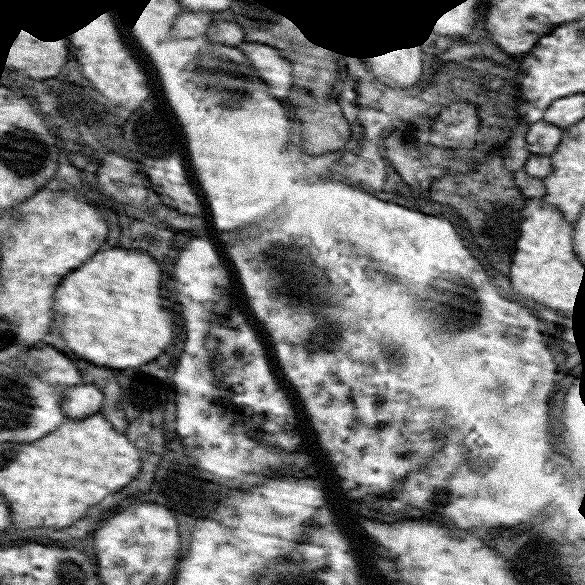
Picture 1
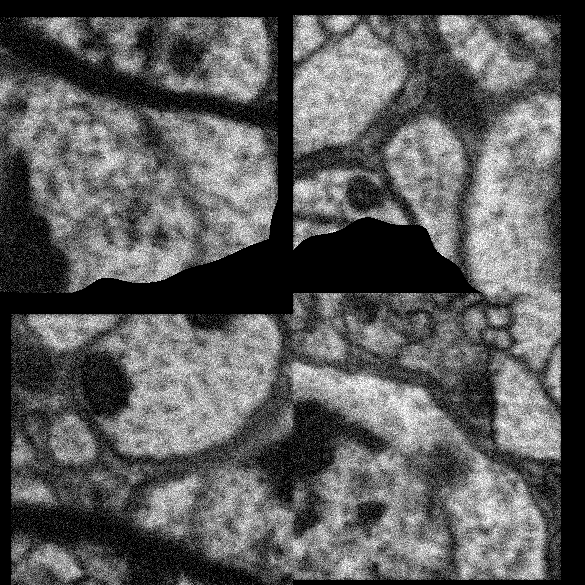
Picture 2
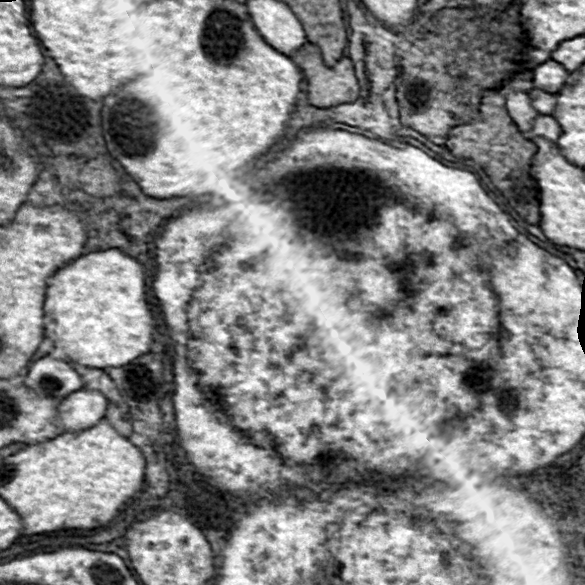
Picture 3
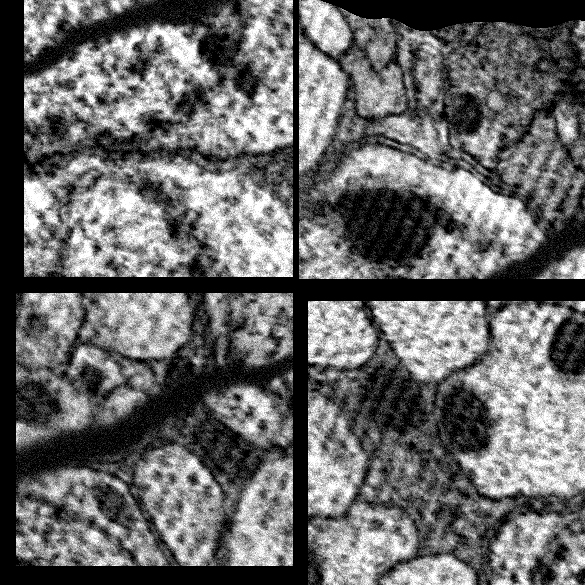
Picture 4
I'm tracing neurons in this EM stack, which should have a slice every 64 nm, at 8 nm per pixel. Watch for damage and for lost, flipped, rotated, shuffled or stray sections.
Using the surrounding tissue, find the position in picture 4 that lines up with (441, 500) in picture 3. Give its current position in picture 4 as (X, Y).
(167, 165)

